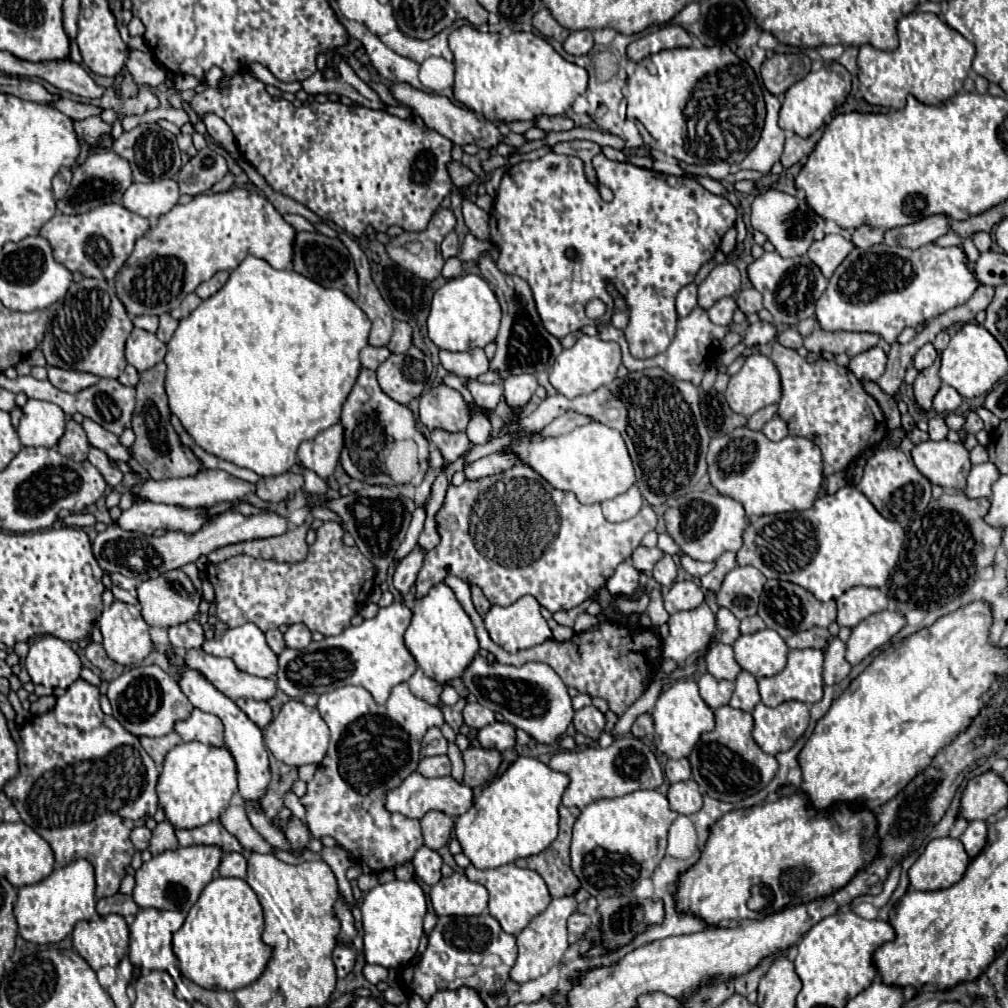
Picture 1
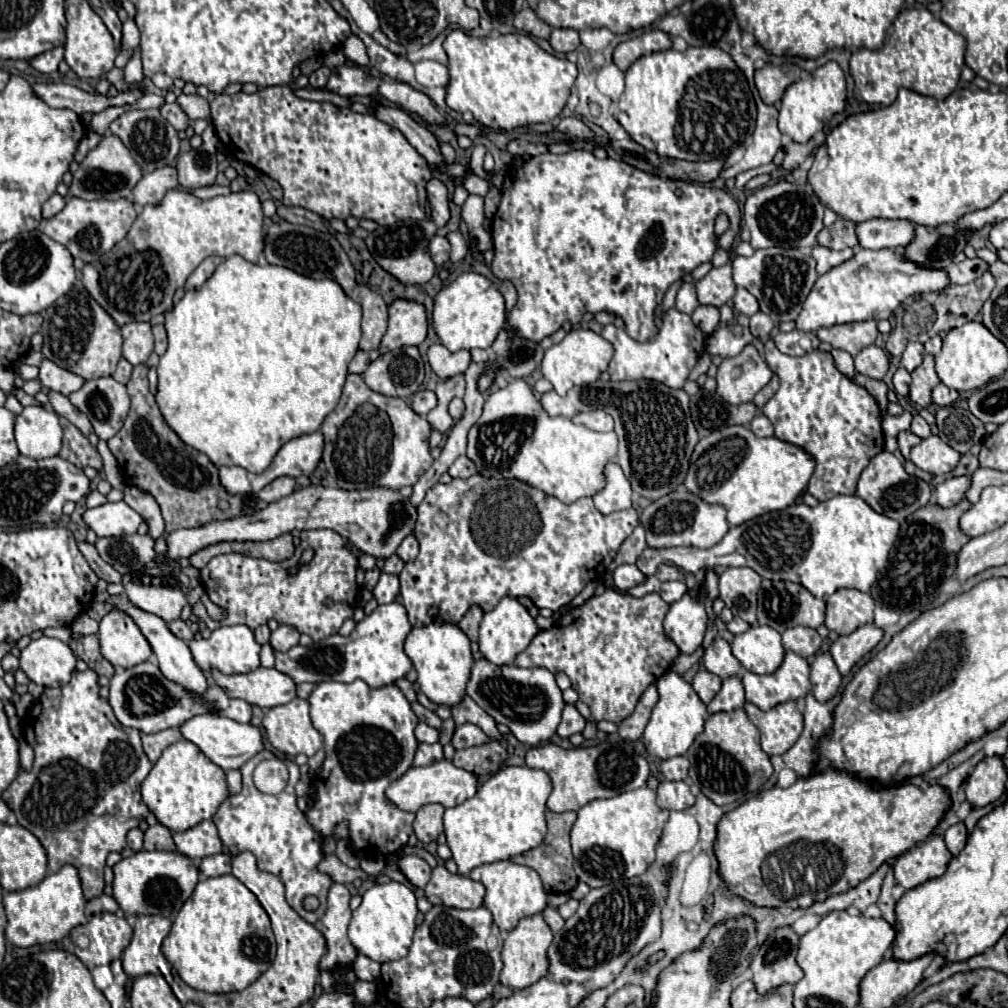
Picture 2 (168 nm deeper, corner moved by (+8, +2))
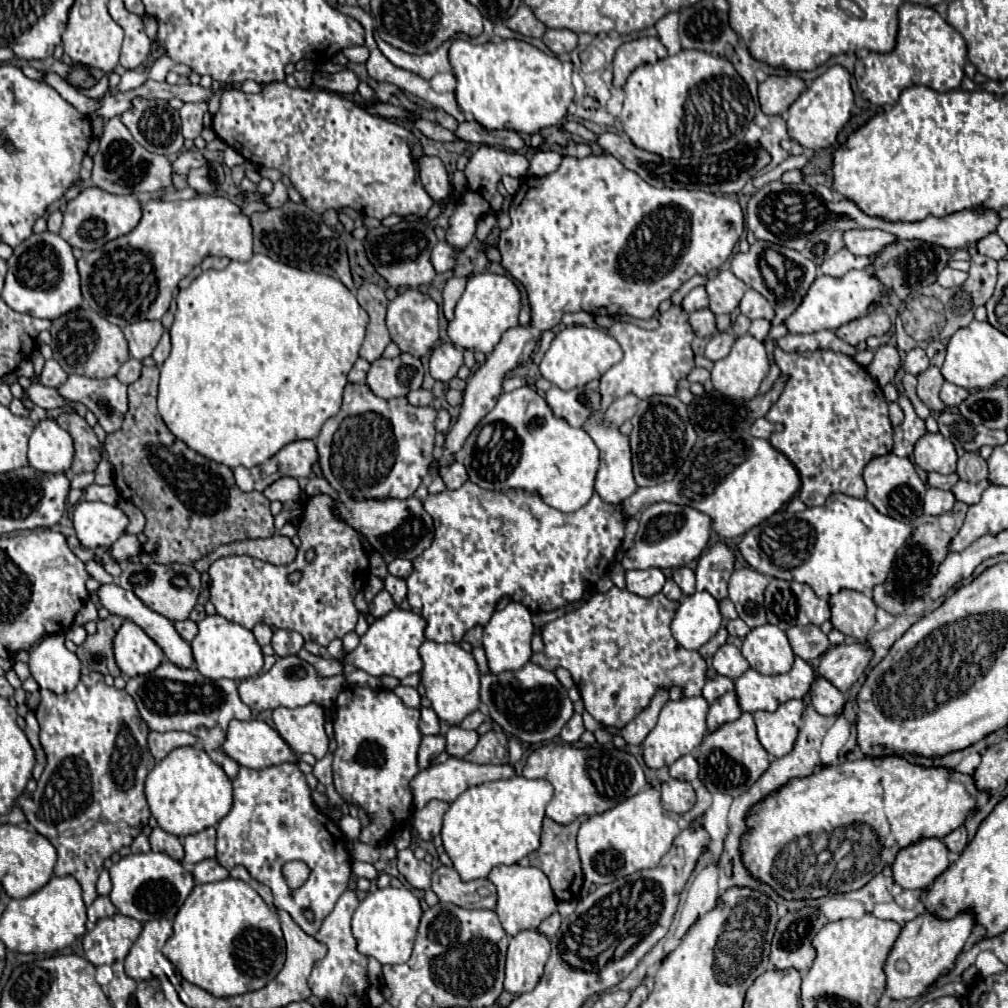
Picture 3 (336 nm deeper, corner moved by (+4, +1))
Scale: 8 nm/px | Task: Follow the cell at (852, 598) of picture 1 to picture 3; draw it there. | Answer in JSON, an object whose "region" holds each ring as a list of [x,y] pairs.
{"region":[[[843,589],[829,599],[831,623],[849,637],[865,639],[875,627],[875,601],[869,593]]]}

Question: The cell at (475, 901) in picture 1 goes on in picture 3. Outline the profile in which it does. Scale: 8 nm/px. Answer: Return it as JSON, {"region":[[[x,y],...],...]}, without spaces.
{"region":[[[439,867],[433,873],[433,887],[439,901],[449,901],[465,909],[495,909],[497,891],[489,879],[463,883],[453,867]]]}

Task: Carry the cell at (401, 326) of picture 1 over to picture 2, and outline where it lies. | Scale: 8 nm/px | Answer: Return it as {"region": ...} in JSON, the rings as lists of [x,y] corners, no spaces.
{"region":[[[395,300],[389,306],[389,328],[381,340],[379,352],[391,352],[401,346],[419,346],[427,336],[427,314],[421,304]]]}

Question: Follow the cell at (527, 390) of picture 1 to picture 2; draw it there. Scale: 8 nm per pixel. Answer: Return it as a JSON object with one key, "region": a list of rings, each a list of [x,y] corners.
{"region":[[[515,378],[505,388],[489,394],[481,418],[471,428],[467,456],[477,464],[479,474],[485,478],[511,476],[559,498],[563,504],[573,504],[579,498],[595,496],[599,490],[603,490],[603,482],[607,482],[607,478],[603,478],[603,470],[611,458],[617,458],[617,436],[615,432],[595,432],[587,426],[571,424],[571,420],[563,416],[549,418],[539,400],[535,400],[533,388],[525,380]]]}

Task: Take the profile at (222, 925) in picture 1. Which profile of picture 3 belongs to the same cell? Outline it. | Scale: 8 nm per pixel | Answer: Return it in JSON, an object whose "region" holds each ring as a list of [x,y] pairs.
{"region":[[[229,877],[217,883],[193,887],[191,895],[175,915],[173,935],[163,945],[163,955],[177,967],[185,981],[201,987],[213,997],[233,997],[247,991],[257,991],[279,975],[285,963],[285,941],[277,913],[267,907],[251,885]]]}

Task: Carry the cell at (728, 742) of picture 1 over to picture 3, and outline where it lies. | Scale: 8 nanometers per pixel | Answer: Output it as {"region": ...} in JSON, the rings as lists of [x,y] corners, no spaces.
{"region":[[[743,713],[737,721],[725,723],[717,731],[707,733],[701,743],[697,763],[699,763],[699,779],[711,793],[725,793],[733,797],[745,793],[769,767],[769,755],[757,739],[753,715]]]}

